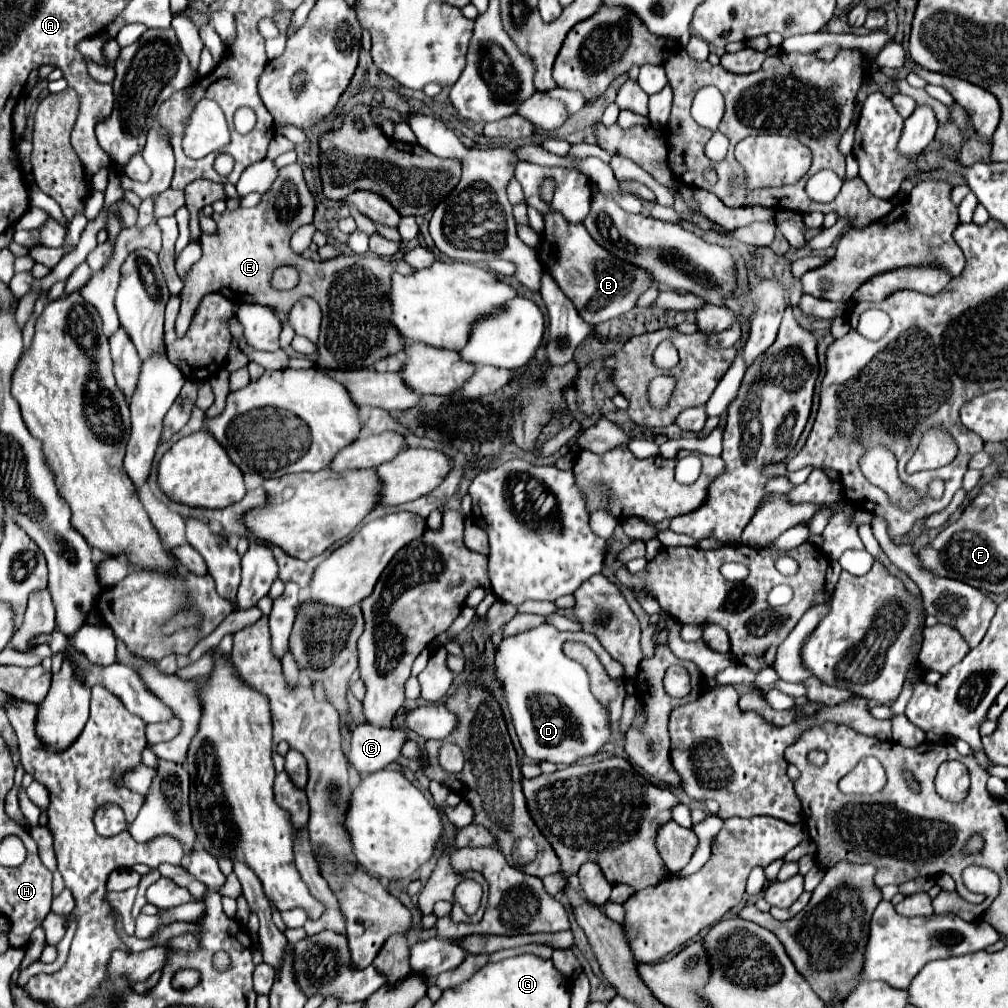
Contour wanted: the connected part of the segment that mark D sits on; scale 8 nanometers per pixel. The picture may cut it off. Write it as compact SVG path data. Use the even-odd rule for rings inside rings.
M547 623L503 639L495 655L495 681L505 695L523 751L535 761L551 761L555 765L571 765L581 757L595 755L611 733L607 709L593 699L583 665L561 651L563 641L583 641L595 651L611 677L623 675L623 667L603 649L595 635L559 631Z

